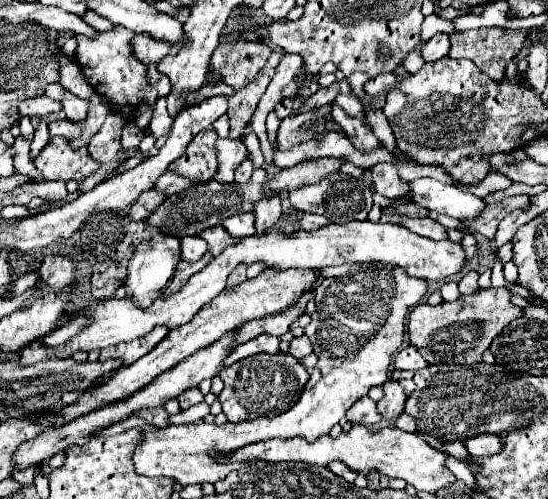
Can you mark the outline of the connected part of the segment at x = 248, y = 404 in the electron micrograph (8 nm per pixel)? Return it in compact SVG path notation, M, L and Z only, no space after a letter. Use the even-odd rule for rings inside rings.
M255 354L231 364L229 368L223 368L221 380L225 382L225 388L219 394L219 402L227 420L235 424L261 416L273 418L281 412L287 412L297 402L297 396L301 396L301 388L305 388L309 372L291 354Z

